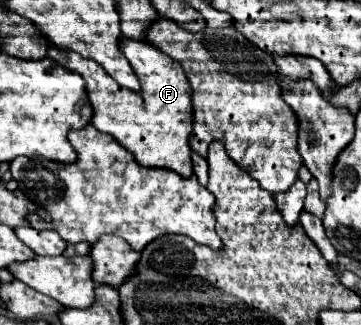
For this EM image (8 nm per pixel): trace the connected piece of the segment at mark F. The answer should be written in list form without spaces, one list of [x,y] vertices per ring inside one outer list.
[[[124,38],[120,44],[124,56],[134,68],[142,92],[132,92],[110,80],[110,76],[102,70],[100,64],[92,60],[84,60],[76,52],[64,52],[58,48],[50,48],[48,56],[56,60],[60,66],[78,72],[86,80],[88,98],[94,108],[92,126],[100,132],[112,134],[128,152],[136,156],[136,162],[142,166],[158,166],[178,172],[182,178],[192,176],[192,150],[188,138],[192,134],[192,88],[184,74],[184,68],[160,52],[158,48]]]

